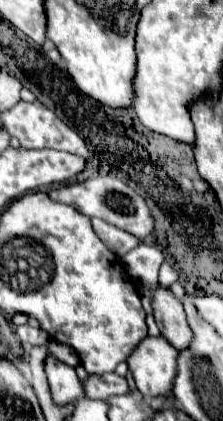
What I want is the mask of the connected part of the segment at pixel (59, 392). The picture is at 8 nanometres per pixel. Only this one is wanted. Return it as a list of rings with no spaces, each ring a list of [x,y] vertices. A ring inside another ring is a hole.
[[[51,355],[47,357],[47,377],[51,387],[51,397],[55,405],[69,405],[77,399],[85,397],[83,385],[75,373],[75,369],[65,367],[65,363],[59,363]]]

